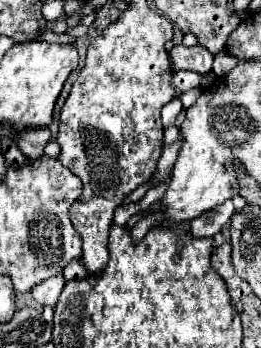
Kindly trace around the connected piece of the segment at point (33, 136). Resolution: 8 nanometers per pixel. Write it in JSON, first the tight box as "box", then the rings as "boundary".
{"box":[18,129,52,159],"boundary":[[[46,129],[46,131],[26,131],[26,135],[22,135],[22,143],[18,143],[18,147],[28,159],[38,159],[38,157],[44,155],[44,147],[50,139],[52,139],[50,129]]]}

